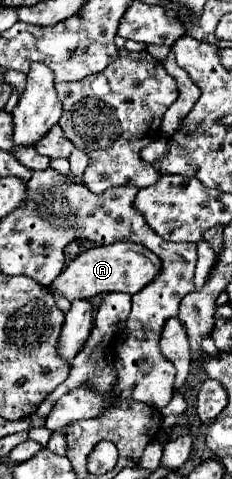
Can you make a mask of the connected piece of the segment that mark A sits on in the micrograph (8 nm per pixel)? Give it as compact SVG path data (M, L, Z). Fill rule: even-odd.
M113 243L79 253L49 285L49 291L69 301L91 299L99 293L113 293L113 291L123 291L133 295L141 291L145 285L149 285L159 275L159 271L161 271L161 259L155 253L151 253L147 247L139 243Z

